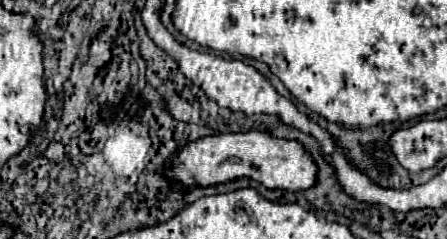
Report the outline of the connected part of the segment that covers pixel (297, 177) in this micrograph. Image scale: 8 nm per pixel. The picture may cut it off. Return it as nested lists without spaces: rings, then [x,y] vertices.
[[[250,130],[246,134],[206,136],[192,144],[186,144],[178,150],[174,162],[164,170],[164,174],[186,186],[210,186],[248,176],[262,182],[266,188],[282,188],[294,192],[308,190],[316,184],[318,166],[312,154],[298,140],[276,138],[270,132]]]

